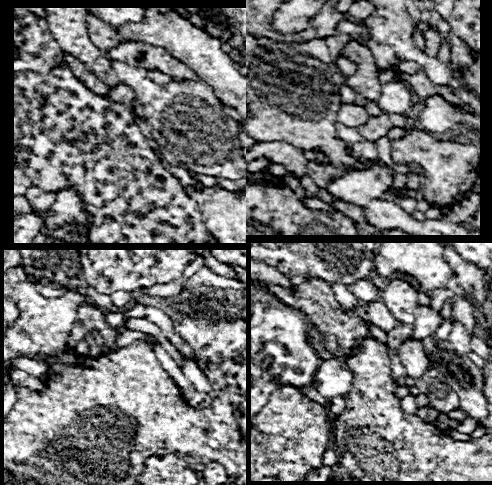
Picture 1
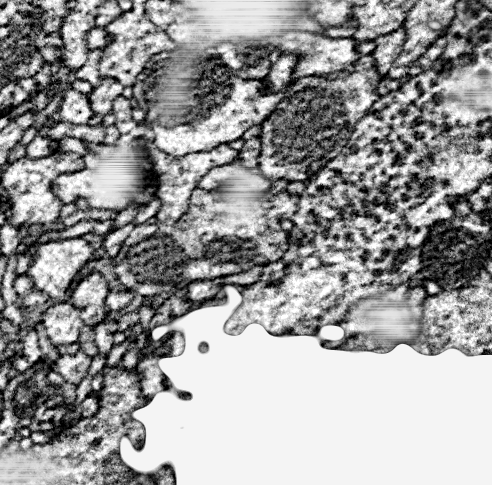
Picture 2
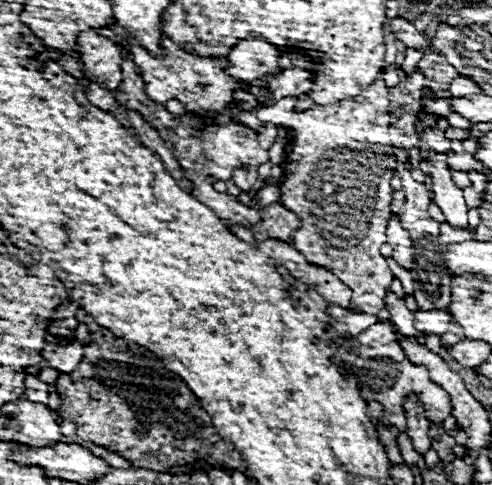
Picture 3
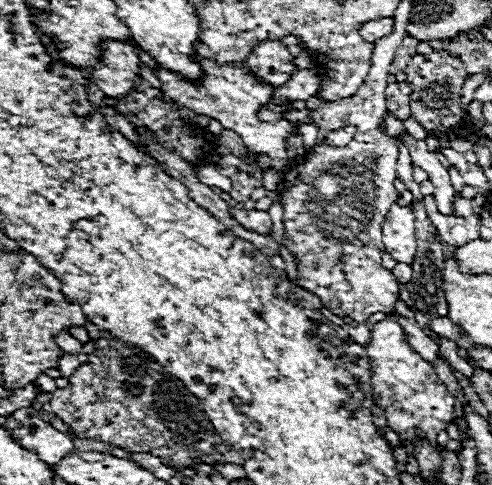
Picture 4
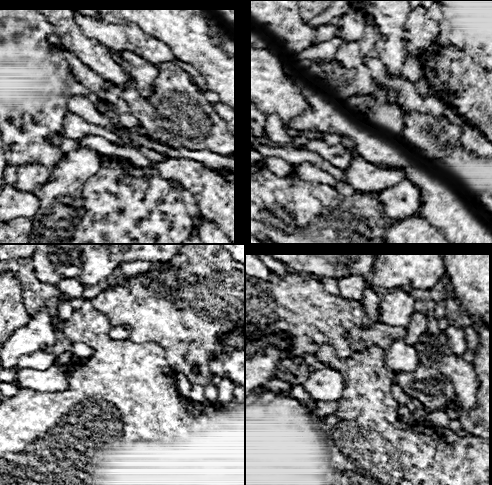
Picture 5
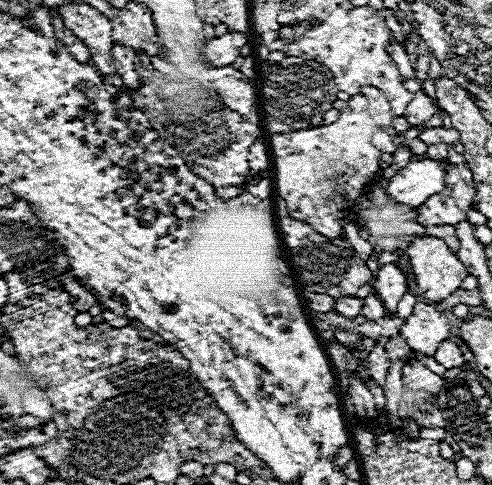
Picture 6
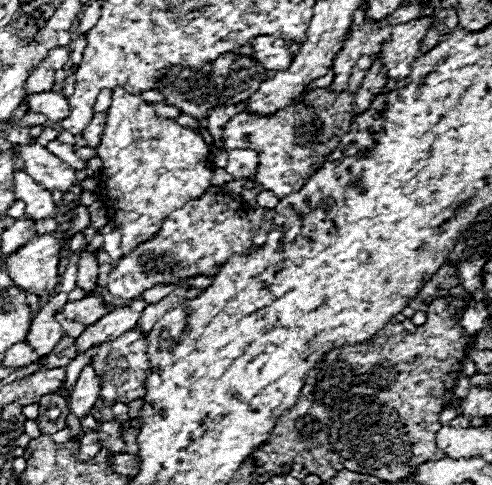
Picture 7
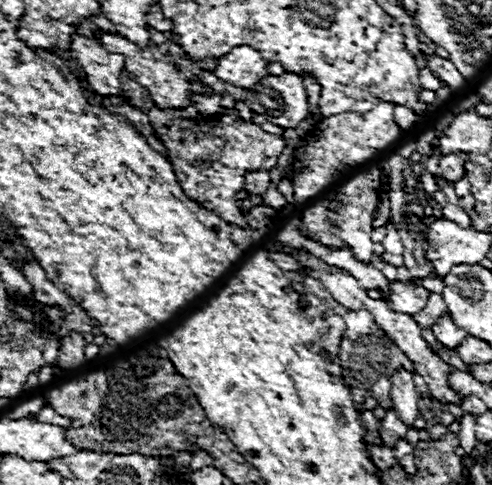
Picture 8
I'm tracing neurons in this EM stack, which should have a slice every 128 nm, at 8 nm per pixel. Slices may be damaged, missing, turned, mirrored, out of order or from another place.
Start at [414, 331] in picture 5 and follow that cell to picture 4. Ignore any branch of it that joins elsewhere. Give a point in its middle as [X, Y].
[482, 358]

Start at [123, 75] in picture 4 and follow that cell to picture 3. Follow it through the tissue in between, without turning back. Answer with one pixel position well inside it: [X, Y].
[102, 61]

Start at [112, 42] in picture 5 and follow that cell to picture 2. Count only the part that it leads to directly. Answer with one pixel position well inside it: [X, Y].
[318, 56]

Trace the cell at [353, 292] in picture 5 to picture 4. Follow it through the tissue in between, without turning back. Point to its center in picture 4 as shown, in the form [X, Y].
[444, 328]

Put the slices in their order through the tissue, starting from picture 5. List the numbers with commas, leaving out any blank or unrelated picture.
5, 1, 2, 6, 7, 8, 3, 4

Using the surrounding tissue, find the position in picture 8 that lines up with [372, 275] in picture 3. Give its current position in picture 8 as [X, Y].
[361, 259]

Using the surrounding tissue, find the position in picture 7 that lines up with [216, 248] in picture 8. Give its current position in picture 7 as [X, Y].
[286, 232]

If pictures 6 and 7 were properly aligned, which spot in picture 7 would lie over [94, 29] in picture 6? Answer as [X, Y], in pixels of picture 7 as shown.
[410, 32]

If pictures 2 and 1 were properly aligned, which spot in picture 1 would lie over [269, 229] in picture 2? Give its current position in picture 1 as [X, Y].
[235, 236]

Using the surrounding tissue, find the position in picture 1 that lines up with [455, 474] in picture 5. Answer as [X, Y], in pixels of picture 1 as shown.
[456, 469]

